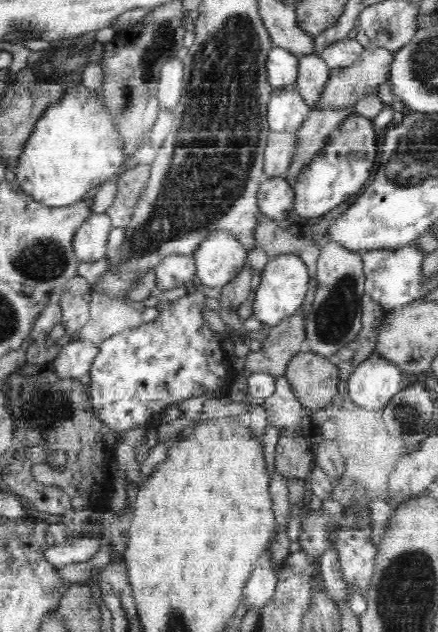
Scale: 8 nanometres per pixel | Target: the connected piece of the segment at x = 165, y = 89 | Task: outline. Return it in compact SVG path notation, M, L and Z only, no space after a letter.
M170 60L162 71L156 86L156 98L160 110L171 110L180 102L183 90L183 62Z

